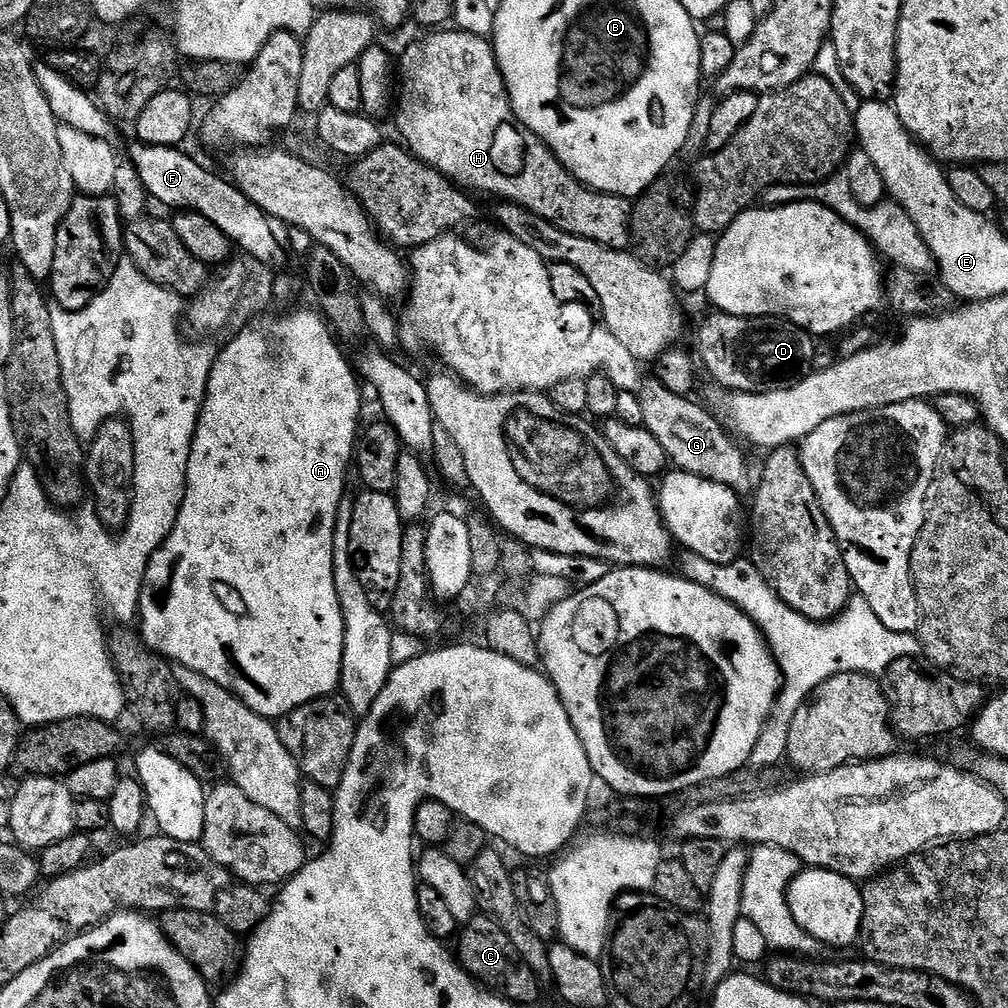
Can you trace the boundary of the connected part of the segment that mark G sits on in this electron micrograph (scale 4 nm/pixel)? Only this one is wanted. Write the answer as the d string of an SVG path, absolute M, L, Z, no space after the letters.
M655 378L645 379L638 395L642 402L643 428L650 430L650 434L658 438L673 469L709 479L710 482L730 487L739 494L749 491L754 476L753 473L752 476L748 473L748 460L739 448L741 445L729 435L725 425L707 407L696 408L695 399L666 390L666 386L662 386L662 382Z

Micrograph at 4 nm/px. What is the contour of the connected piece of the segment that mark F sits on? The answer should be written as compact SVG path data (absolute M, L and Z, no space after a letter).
M139 142L133 143L130 159L138 170L138 178L146 186L149 197L171 210L197 212L202 218L210 218L222 234L226 234L237 249L245 252L245 257L253 256L260 264L269 264L273 270L279 269L286 256L286 248L276 237L273 221L257 204L250 202L246 194L238 190L231 179L215 176L208 168L203 168L198 161L179 147L150 146Z

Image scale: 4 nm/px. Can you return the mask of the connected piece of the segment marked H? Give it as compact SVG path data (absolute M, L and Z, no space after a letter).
M436 30L431 34L425 35L428 36L425 40L420 40L417 44L410 45L401 54L400 64L398 60L398 99L394 104L394 117L396 116L396 128L400 131L401 138L399 137L399 139L402 141L403 147L407 148L413 156L416 156L421 163L428 164L431 168L437 168L447 180L452 181L456 185L457 189L467 189L472 194L481 192L484 196L497 196L495 198L497 201L522 206L538 218L546 218L546 222L558 226L558 230L566 230L578 238L590 238L594 242L598 242L603 248L627 249L632 242L633 201L623 196L611 196L605 192L593 192L586 185L579 184L564 169L562 162L558 162L556 155L517 118L516 111L513 110L512 103L508 100L508 89L504 87L504 75L500 73L500 64L496 60L496 50L492 47L491 43L485 37L475 36L474 34L459 30L451 30L452 32L444 31L448 30Z

